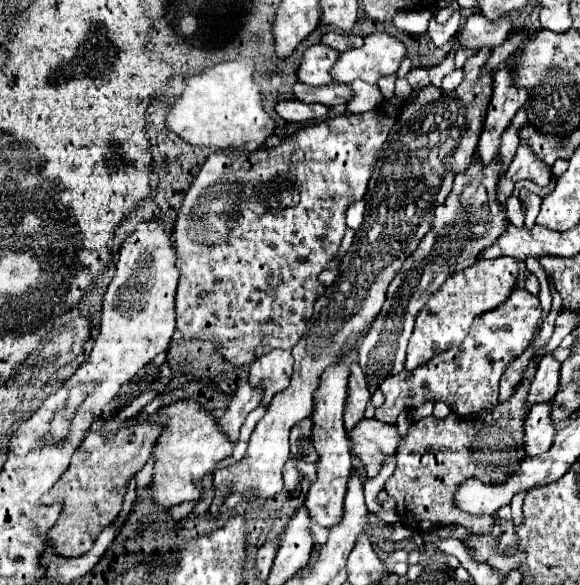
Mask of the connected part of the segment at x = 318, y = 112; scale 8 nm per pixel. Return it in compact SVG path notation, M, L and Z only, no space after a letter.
M291 99L291 101L279 101L275 105L275 111L281 119L289 123L309 123L313 119L323 119L329 109L325 105L317 105L317 103L309 105L309 103Z

